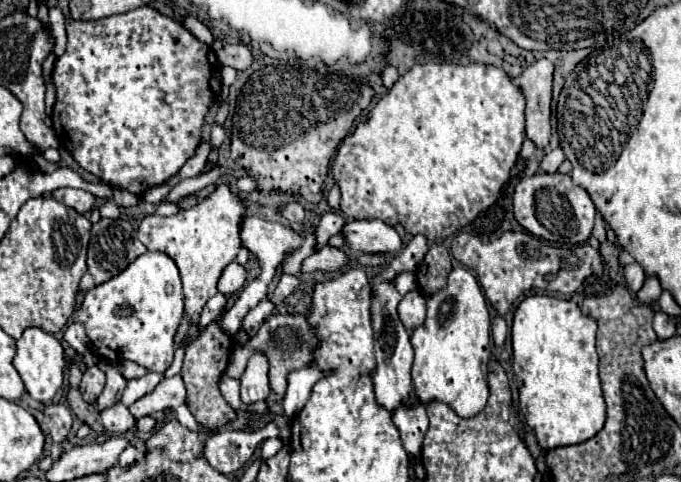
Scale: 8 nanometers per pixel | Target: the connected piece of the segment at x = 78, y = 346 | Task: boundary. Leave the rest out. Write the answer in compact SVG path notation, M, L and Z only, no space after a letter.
M71 322L71 324L67 326L63 338L77 350L77 354L85 354L85 352L89 350L89 348L87 348L89 338L87 338L87 334L85 334L83 324L79 324L79 322Z

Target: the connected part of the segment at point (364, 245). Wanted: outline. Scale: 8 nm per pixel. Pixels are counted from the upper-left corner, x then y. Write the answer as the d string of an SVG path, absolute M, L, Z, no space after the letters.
M353 220L345 222L341 236L351 250L357 252L397 252L401 250L401 238L395 228L383 224L381 220Z

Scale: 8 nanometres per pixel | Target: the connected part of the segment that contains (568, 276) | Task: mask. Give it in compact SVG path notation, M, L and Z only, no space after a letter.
M505 232L495 242L481 242L471 234L457 234L451 242L451 252L457 262L477 274L477 280L497 314L507 314L511 302L517 302L529 292L569 296L581 286L585 276L599 274L605 268L599 252L589 244L557 248L529 232Z

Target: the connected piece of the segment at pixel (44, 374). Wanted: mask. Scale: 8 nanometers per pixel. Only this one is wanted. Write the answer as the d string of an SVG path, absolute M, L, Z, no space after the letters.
M27 328L23 332L23 336L17 340L17 354L13 358L13 366L19 372L25 390L29 392L29 396L37 402L49 402L57 390L63 384L63 370L65 370L65 354L61 348L61 342L55 340L53 334L43 332L41 328Z

